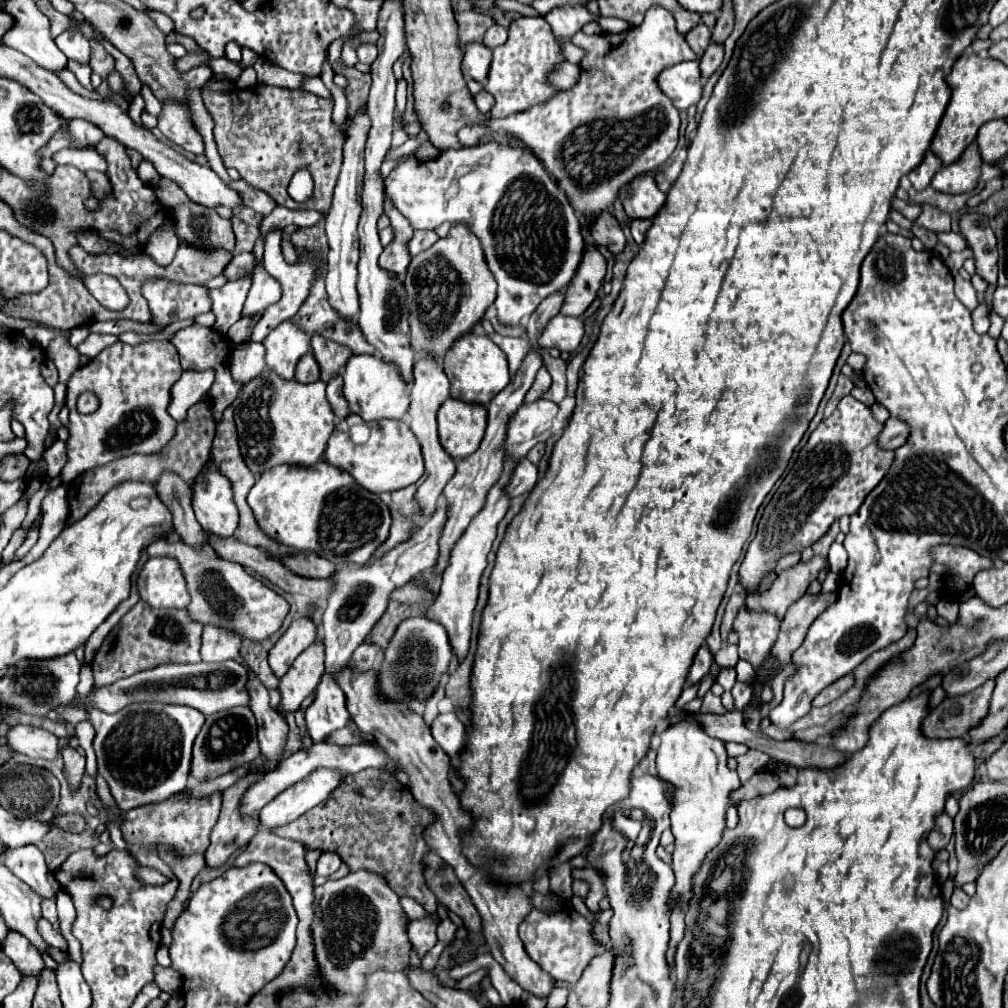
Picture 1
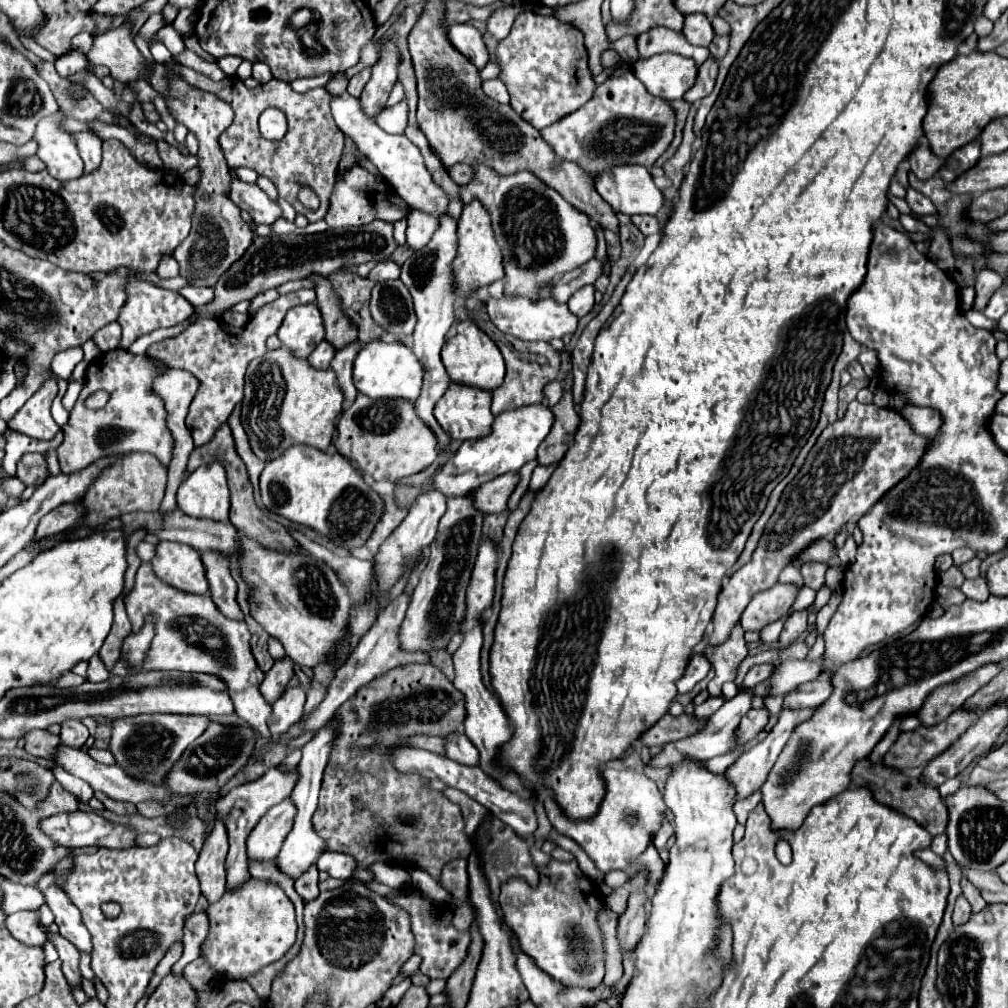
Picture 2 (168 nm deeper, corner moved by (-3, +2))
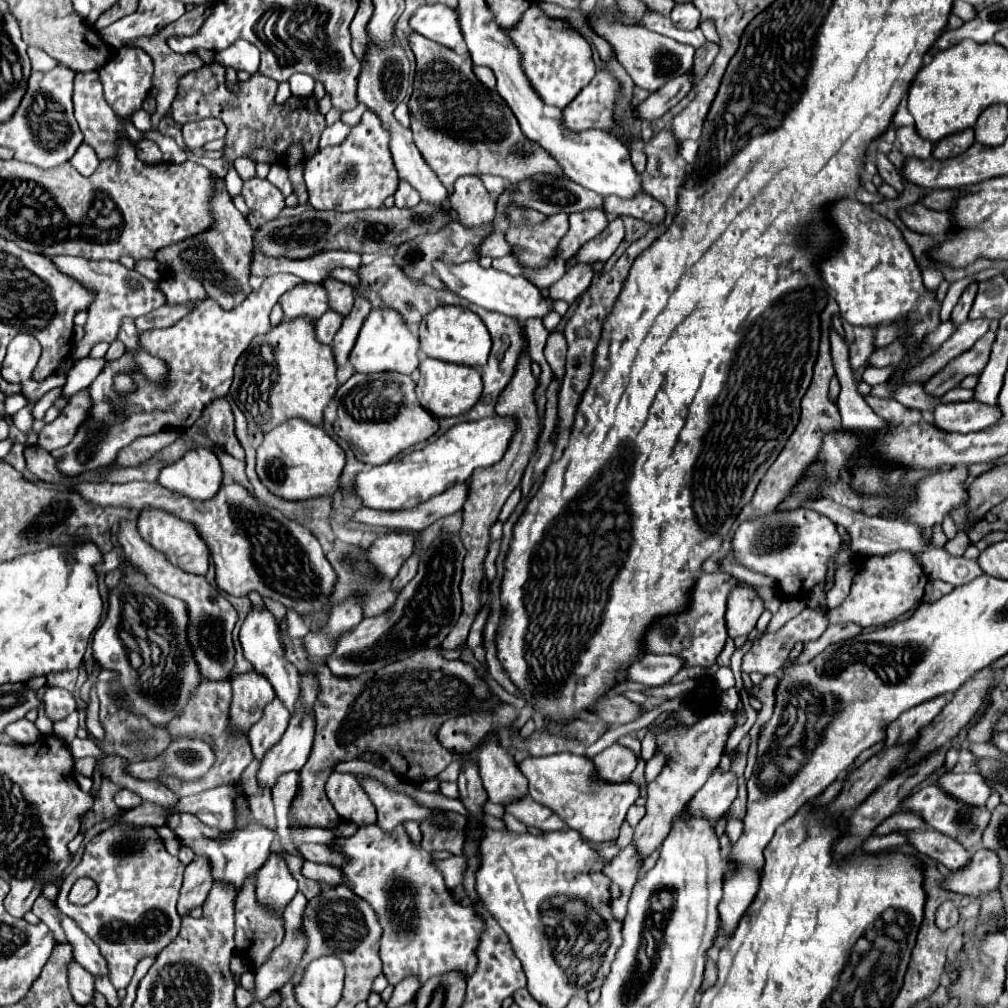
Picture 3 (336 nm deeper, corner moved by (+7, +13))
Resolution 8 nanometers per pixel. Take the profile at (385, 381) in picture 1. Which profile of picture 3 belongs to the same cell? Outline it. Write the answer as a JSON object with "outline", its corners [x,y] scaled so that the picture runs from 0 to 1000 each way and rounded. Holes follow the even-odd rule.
{"outline":[[[371,306],[361,317],[353,343],[349,345],[349,351],[347,351],[347,359],[351,361],[353,369],[363,369],[363,371],[381,369],[381,367],[409,371],[415,365],[415,347],[417,347],[415,335],[405,327],[403,319],[399,317],[397,312],[393,312],[393,308]]]}

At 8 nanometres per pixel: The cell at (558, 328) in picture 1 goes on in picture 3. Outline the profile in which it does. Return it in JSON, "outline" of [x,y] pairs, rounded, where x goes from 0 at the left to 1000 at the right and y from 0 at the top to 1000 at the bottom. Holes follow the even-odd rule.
{"outline":[[[431,258],[429,266],[431,266],[431,272],[440,280],[440,284],[450,292],[454,292],[456,296],[468,302],[474,302],[482,308],[490,308],[506,315],[512,315],[516,319],[522,319],[524,315],[538,315],[548,308],[548,302],[538,296],[536,288],[518,274],[506,274],[502,270],[490,268],[488,264],[478,266],[472,258],[458,260],[458,262],[442,262],[440,258]]]}

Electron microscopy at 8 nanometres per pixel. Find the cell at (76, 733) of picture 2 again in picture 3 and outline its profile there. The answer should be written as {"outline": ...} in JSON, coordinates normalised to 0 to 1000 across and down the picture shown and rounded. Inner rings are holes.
{"outline":[[[48,683],[44,687],[44,698],[46,698],[46,710],[56,716],[56,714],[62,714],[65,712],[69,706],[75,704],[75,696],[71,692],[71,688],[63,683]]]}

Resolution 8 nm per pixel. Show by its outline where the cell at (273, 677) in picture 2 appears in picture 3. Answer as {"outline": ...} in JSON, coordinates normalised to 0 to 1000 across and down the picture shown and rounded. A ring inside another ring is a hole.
{"outline":[[[244,667],[230,673],[230,696],[226,704],[226,724],[228,726],[246,726],[250,718],[260,712],[262,700],[272,694],[270,681],[258,669]]]}

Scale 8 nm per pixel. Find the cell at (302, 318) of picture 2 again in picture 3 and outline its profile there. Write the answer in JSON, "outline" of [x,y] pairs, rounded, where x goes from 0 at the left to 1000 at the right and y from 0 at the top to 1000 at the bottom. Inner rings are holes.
{"outline":[[[300,280],[282,292],[278,296],[278,302],[286,317],[294,313],[315,317],[325,308],[325,290],[319,282]]]}

